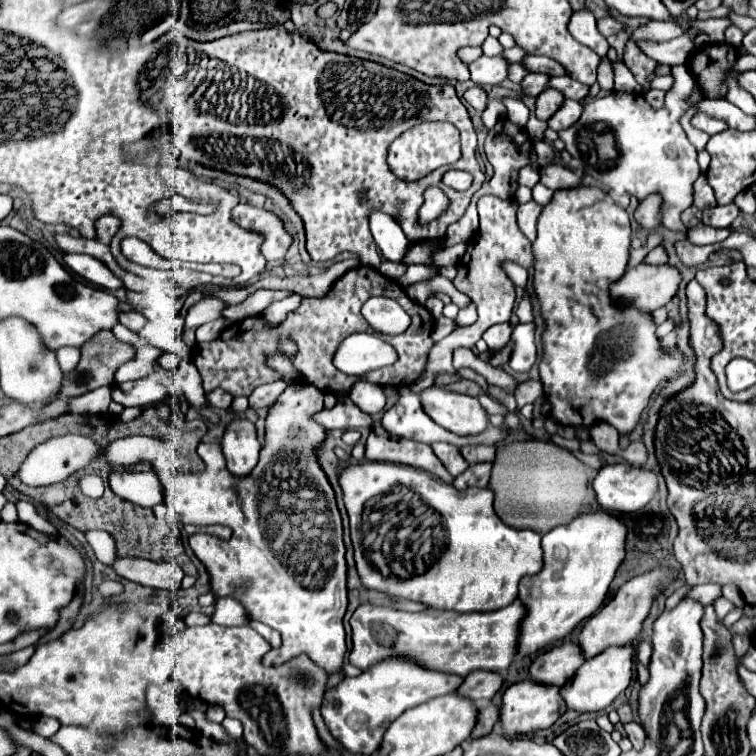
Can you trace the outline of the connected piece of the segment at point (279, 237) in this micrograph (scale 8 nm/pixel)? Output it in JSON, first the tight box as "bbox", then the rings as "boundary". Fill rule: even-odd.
{"bbox":[232,202,292,258],"boundary":[[[240,202],[232,208],[232,220],[248,230],[256,230],[264,236],[262,242],[262,254],[264,258],[282,258],[292,244],[292,236],[284,230],[282,220],[262,208],[248,206],[246,202]]]}

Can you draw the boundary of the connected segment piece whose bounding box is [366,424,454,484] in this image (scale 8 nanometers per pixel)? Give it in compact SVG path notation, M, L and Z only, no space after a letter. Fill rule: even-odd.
M382 424L372 426L372 432L366 442L366 458L420 468L420 470L426 470L426 472L438 476L446 484L452 484L452 480L454 480L428 444L406 440L406 438L396 438L396 436L388 434Z

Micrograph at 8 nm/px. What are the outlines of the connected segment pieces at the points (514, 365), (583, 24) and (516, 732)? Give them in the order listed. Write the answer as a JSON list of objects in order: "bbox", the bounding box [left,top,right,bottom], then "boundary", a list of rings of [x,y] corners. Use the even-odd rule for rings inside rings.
[{"bbox":[508,324,538,372],"boundary":[[[518,324],[512,332],[512,352],[510,352],[510,360],[508,366],[514,372],[528,372],[536,358],[538,358],[538,350],[536,350],[536,340],[534,340],[534,324]]]},{"bbox":[568,10,610,56],"boundary":[[[584,10],[584,12],[574,12],[574,16],[570,18],[570,24],[568,24],[568,30],[570,30],[570,34],[572,34],[578,42],[588,44],[598,56],[608,54],[610,44],[608,44],[606,38],[596,30],[596,18],[592,16],[592,12],[588,12],[588,10]]]},{"bbox":[500,678,566,738],"boundary":[[[530,678],[516,682],[504,692],[504,698],[502,698],[500,720],[504,726],[504,736],[516,738],[516,736],[524,736],[534,730],[540,730],[540,728],[550,728],[564,712],[566,712],[566,706],[564,706],[564,700],[560,698],[560,686],[540,684]]]}]

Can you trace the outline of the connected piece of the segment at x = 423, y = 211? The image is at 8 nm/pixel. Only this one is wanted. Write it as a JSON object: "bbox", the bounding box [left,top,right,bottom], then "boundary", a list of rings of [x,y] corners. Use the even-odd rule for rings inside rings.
{"bbox":[418,186,448,224],"boundary":[[[436,186],[426,188],[424,192],[424,204],[418,210],[418,224],[428,224],[434,218],[438,218],[448,206],[448,198],[444,196],[444,192]]]}

